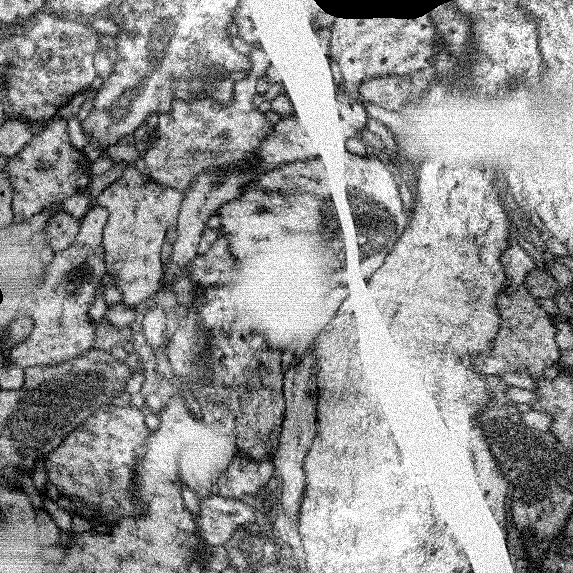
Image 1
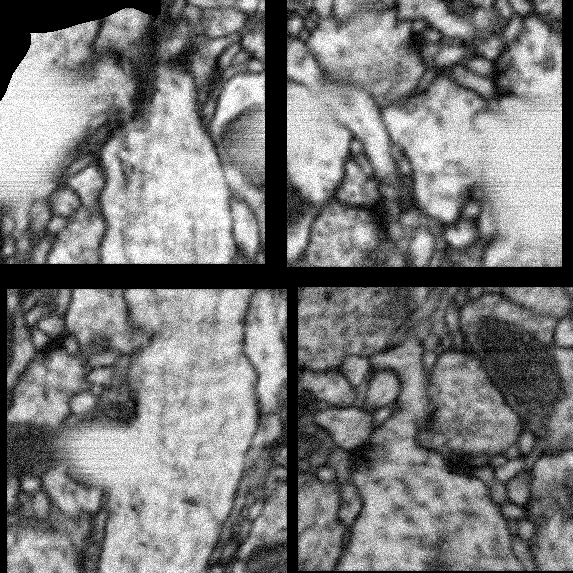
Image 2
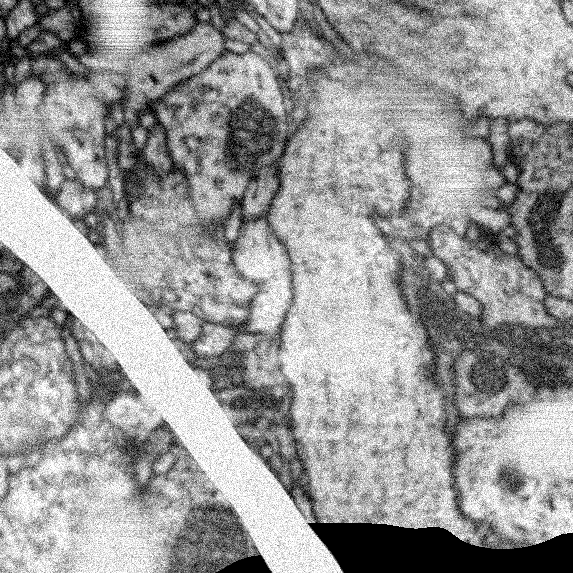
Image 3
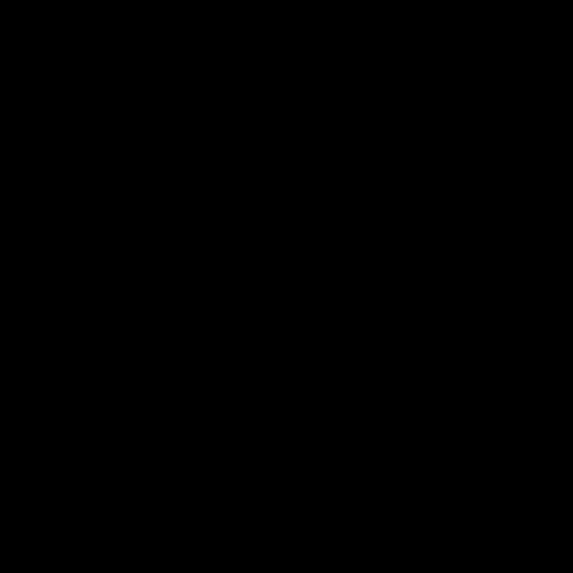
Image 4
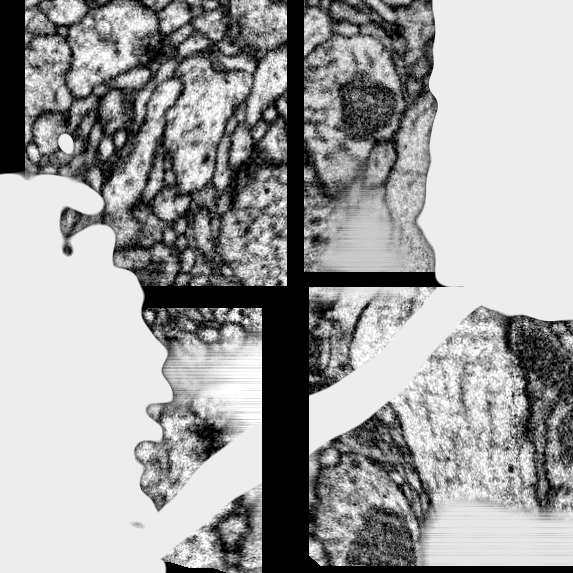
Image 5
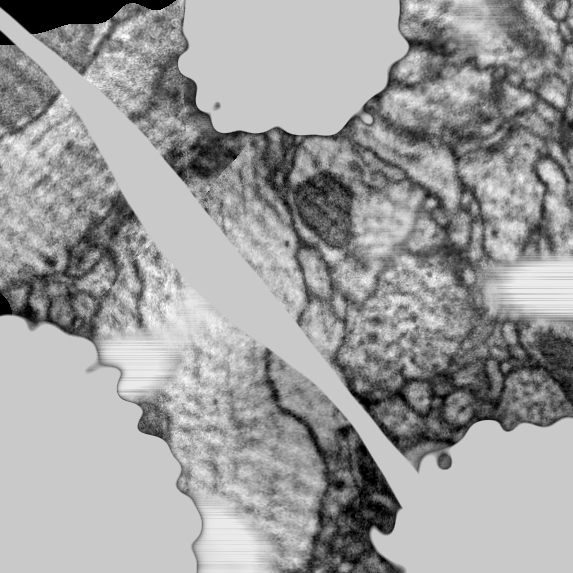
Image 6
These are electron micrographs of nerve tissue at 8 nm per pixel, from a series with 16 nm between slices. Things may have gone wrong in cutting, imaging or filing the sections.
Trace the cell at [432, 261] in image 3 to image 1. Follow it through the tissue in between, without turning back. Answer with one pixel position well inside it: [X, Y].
[520, 396]

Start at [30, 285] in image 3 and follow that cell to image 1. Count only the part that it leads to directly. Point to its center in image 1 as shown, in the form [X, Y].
[16, 427]

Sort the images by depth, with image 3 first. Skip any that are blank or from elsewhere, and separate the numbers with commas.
3, 5, 6, 2, 1

